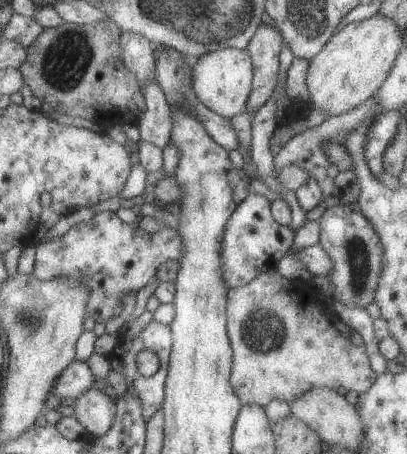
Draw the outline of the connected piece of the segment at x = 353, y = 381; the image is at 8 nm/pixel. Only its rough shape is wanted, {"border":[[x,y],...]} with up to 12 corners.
{"border":[[275,268],[229,288],[241,403],[372,388],[364,340]]}

